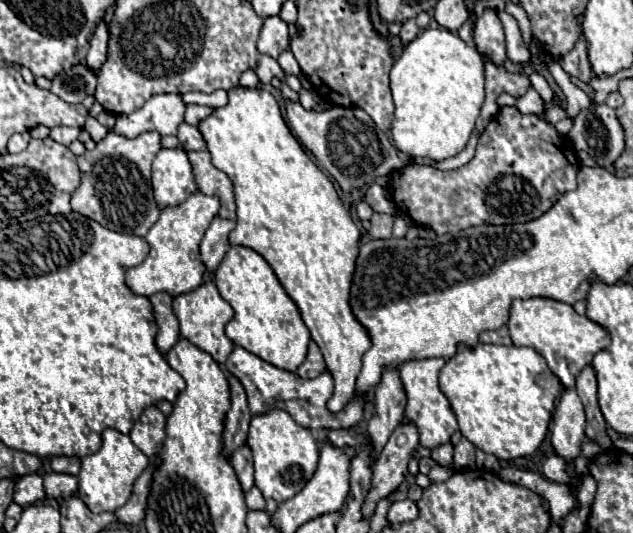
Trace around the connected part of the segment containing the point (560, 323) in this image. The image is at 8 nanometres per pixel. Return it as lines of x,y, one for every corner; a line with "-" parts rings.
542,297
512,301
508,329
512,343
516,347
532,347
534,351
538,351
564,387
574,387
576,375
592,363
598,351
610,345
610,335
604,327
590,321
588,317
578,315
568,303

